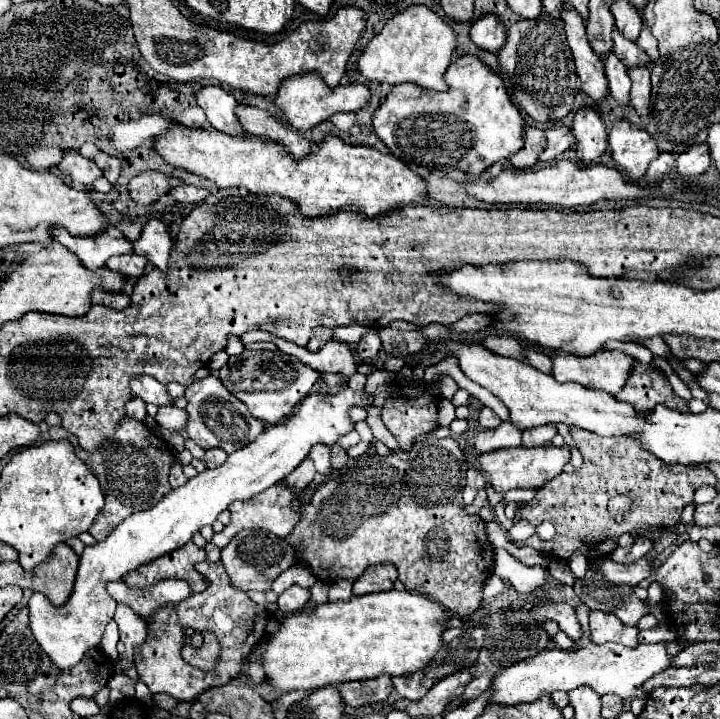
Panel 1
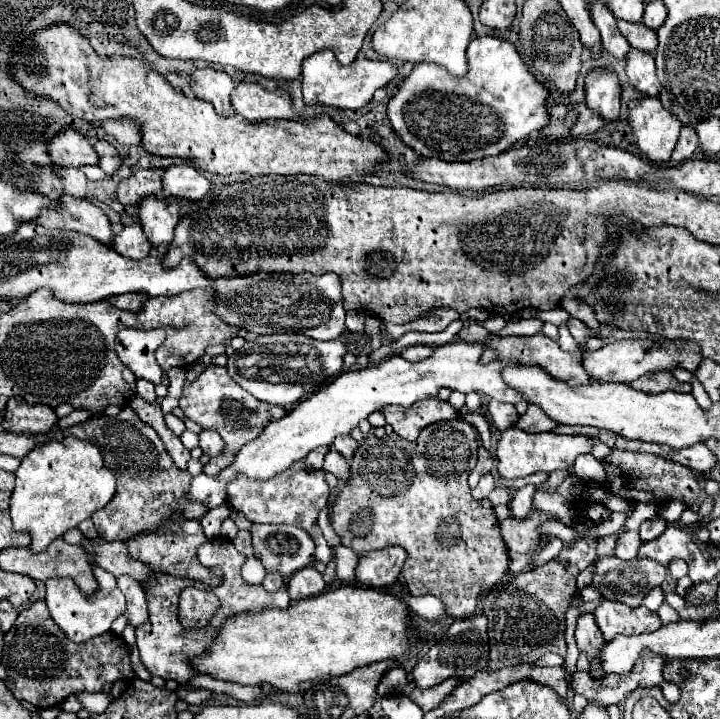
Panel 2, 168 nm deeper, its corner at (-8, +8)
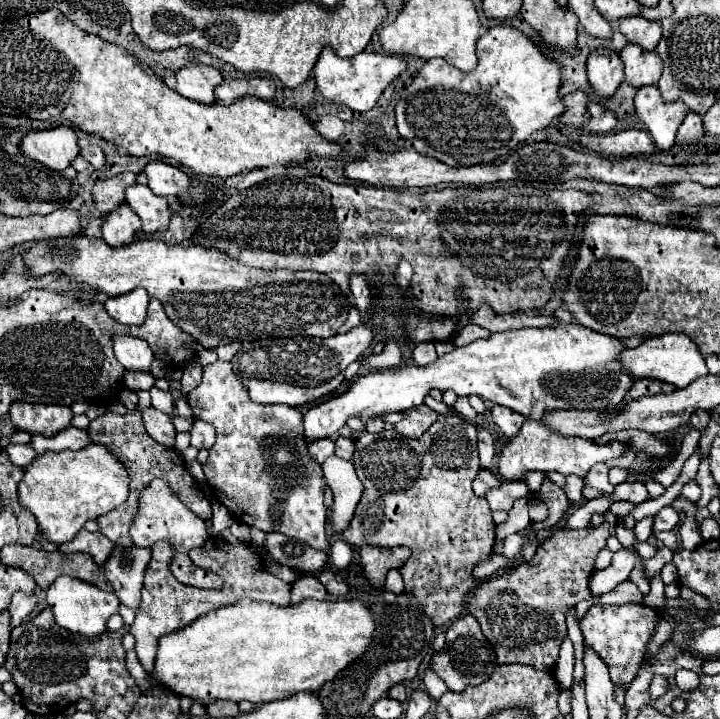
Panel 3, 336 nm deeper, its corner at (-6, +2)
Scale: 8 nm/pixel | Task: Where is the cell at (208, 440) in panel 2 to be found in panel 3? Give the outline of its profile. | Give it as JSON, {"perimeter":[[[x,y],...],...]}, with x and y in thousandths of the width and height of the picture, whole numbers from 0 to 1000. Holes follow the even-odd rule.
{"perimeter":[[[269,584],[269,592],[264,598],[267,604],[267,620],[275,623],[275,626],[292,626],[300,615],[300,604],[297,604],[297,595],[294,590],[283,590],[278,584]]]}

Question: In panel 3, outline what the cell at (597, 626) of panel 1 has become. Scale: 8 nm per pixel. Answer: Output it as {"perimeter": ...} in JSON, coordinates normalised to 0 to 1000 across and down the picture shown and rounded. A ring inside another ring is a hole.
{"perimeter":[[[825,840],[814,857],[806,862],[806,876],[811,885],[811,896],[822,898],[836,918],[842,918],[847,929],[847,943],[853,951],[872,951],[886,937],[889,921],[894,915],[894,901],[911,871],[911,851],[897,840],[864,840],[864,843],[833,843]]]}

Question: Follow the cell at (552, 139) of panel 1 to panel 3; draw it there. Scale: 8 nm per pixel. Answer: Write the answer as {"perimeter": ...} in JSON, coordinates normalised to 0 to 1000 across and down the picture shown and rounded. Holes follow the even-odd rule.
{"perimeter":[[[817,145],[819,167],[808,175],[817,186],[844,186],[856,178],[856,161],[836,145]]]}

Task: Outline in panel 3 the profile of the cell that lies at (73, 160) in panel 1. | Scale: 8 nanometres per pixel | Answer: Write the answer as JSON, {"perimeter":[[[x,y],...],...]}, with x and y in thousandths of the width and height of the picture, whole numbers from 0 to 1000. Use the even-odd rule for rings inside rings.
{"perimeter":[[[78,175],[58,184],[44,184],[28,197],[28,206],[39,220],[53,223],[72,236],[94,234],[111,214],[106,184],[97,175]]]}

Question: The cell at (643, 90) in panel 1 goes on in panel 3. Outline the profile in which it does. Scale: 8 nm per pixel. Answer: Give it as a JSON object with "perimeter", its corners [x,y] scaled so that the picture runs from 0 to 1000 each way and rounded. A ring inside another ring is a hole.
{"perimeter":[[[869,61],[861,72],[861,81],[867,86],[867,103],[875,120],[892,122],[914,117],[919,106],[919,86],[911,72],[894,72],[883,61]]]}

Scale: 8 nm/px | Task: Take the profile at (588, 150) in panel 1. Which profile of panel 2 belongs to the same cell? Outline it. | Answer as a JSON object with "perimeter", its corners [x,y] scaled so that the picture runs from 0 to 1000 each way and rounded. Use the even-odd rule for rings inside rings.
{"perimeter":[[[819,97],[814,106],[814,145],[831,153],[842,170],[850,170],[861,159],[861,114],[850,97]]]}

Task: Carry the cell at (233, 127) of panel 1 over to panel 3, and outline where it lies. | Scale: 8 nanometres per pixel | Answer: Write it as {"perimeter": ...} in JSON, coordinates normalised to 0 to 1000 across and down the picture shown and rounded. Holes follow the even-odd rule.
{"perimeter":[[[261,89],[244,103],[244,128],[261,139],[278,145],[297,145],[300,142],[300,122],[311,114],[311,106],[283,89]]]}

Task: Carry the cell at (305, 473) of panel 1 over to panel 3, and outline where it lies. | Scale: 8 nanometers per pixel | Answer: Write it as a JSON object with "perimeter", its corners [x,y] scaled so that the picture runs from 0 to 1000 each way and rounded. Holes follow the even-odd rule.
{"perimeter":[[[458,609],[456,612],[442,612],[439,618],[428,618],[428,629],[442,645],[447,645],[456,634],[464,631],[464,615]]]}

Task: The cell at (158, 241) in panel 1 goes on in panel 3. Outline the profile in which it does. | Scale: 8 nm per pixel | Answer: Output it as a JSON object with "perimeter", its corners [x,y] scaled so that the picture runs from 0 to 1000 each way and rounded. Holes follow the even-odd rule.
{"perimeter":[[[189,256],[175,264],[175,284],[192,298],[197,306],[197,317],[206,325],[233,320],[239,295],[231,275],[217,273],[206,259]]]}

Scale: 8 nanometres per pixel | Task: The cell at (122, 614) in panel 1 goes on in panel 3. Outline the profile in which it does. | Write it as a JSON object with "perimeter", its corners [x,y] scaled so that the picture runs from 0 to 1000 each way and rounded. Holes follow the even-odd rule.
{"perimeter":[[[161,759],[153,779],[144,784],[144,798],[153,807],[158,826],[172,843],[183,848],[192,848],[194,843],[194,821],[206,779],[208,779],[208,765],[203,762]]]}

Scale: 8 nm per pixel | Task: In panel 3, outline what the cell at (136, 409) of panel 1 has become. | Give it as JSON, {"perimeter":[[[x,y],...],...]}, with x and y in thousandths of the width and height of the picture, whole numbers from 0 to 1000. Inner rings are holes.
{"perimeter":[[[175,517],[172,520],[172,537],[178,542],[194,545],[194,542],[208,542],[214,537],[214,523],[200,520],[200,517]]]}

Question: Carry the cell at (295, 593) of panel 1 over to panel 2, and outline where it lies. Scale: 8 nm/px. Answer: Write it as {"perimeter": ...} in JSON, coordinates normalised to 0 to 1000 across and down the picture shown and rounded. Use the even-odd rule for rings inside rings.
{"perimeter":[[[436,787],[419,790],[419,793],[408,796],[400,804],[400,826],[403,826],[406,837],[414,837],[414,834],[428,832],[428,829],[439,829],[450,818],[453,818],[453,809],[450,809],[447,798]]]}

